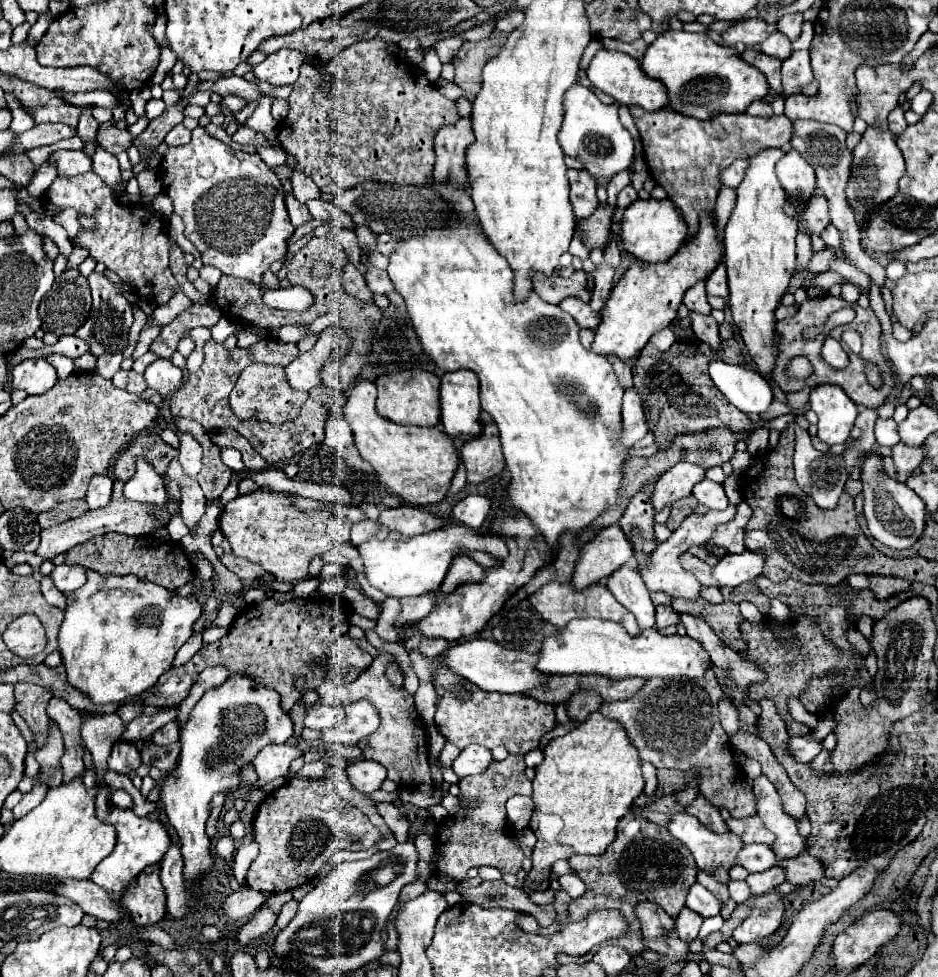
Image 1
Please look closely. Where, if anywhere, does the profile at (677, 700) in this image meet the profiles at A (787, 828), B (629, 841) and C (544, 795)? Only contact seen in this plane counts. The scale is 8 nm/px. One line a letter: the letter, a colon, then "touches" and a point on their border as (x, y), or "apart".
A: touches (755, 802)
B: apart
C: touches (625, 731)

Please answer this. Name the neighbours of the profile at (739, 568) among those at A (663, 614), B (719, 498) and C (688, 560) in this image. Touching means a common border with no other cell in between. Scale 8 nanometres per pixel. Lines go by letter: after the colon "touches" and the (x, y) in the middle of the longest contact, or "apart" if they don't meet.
A: apart
B: apart
C: touches (713, 578)

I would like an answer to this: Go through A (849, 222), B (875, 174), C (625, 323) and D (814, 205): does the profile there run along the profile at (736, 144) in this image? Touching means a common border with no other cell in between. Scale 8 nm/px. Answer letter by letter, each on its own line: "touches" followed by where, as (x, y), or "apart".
A: touches (792, 133)
B: apart
C: touches (696, 233)
D: apart

